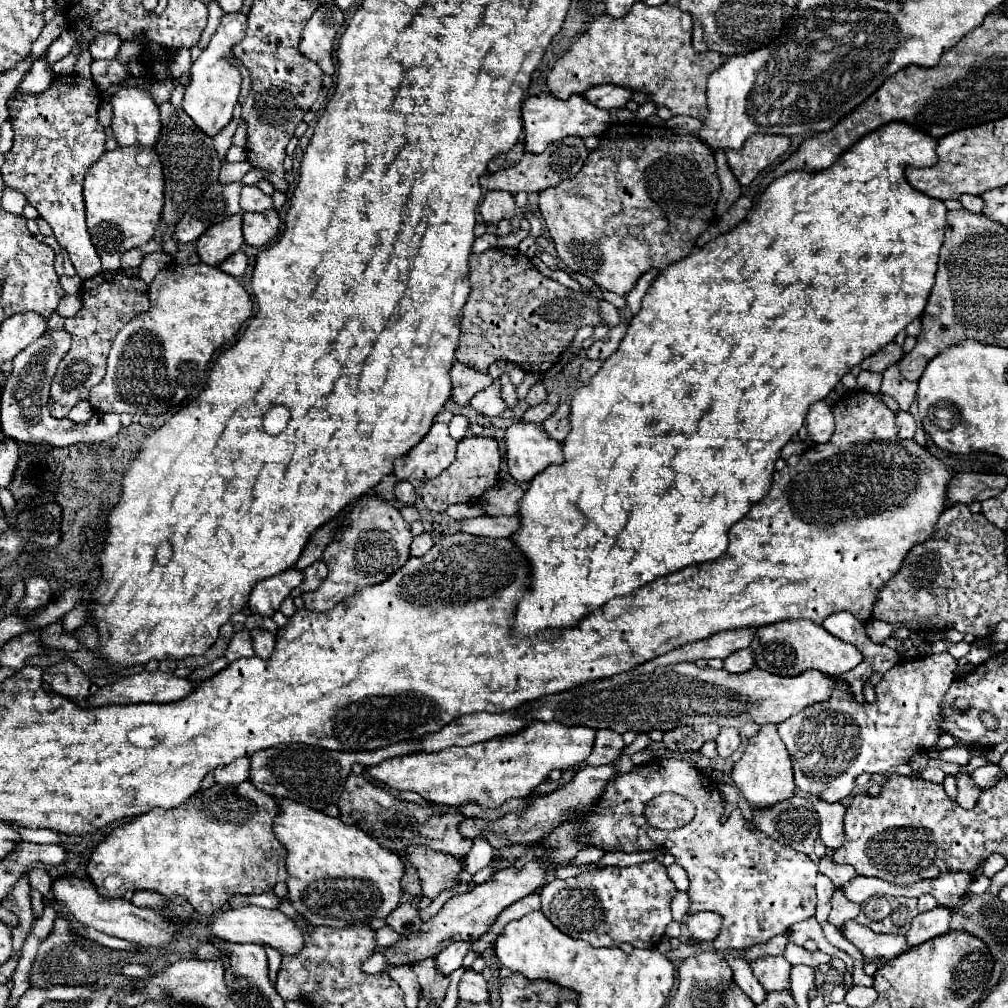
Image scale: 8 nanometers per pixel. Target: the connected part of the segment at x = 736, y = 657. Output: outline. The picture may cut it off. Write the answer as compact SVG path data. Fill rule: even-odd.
M741 649L741 653L733 653L725 659L725 669L729 673L745 673L753 667L755 667L755 659L751 649Z

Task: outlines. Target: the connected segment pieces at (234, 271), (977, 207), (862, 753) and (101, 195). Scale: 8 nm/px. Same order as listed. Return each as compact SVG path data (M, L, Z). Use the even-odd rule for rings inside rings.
M237 251L229 259L225 259L219 269L229 273L229 275L233 275L233 277L241 277L245 273L245 269L247 269L247 255L245 255L245 251Z
M961 195L959 201L961 201L963 207L965 207L967 211L971 211L971 213L981 213L983 207L985 207L983 197L975 197L975 195Z
M949 653L905 659L905 663L897 663L883 675L881 683L875 687L875 703L859 703L853 697L849 683L837 681L837 687L827 701L813 703L779 725L779 735L787 745L793 761L795 785L807 795L819 797L827 803L837 803L851 795L851 791L855 789L855 779L861 773L887 773L901 763L909 763L915 753L921 753L921 749L923 753L931 751L931 747L941 737L939 705L955 679L955 669L957 661Z
M117 147L115 151L105 151L103 157L89 167L83 181L85 197L85 217L91 241L97 255L103 261L105 271L119 269L119 259L125 251L141 247L147 243L161 219L163 209L163 171L157 155L149 167L139 167L135 157L143 147Z

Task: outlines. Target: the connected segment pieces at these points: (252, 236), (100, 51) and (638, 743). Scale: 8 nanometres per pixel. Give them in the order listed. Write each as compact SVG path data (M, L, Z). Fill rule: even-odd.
M275 209L265 213L245 213L243 215L243 237L247 245L263 247L265 243L273 241L279 233L279 215Z
M97 33L93 43L89 45L89 51L93 59L113 59L121 47L121 37L117 33Z
M643 733L643 735L637 735L637 739L635 739L631 745L627 745L627 747L623 749L623 753L625 753L625 755L639 753L639 751L647 749L647 747L649 747L649 743L651 743L651 739L649 739L649 735L647 735L647 733Z

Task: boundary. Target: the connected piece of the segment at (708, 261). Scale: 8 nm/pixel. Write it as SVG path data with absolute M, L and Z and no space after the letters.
M893 121L891 125L885 125L881 129L877 129L877 133L869 135L869 137L863 137L861 141L857 141L857 145L853 145L853 149L847 149L847 153L843 153L835 165L827 167L827 169L821 169L821 171L789 171L787 175L783 177L777 177L769 183L769 187L761 193L761 197L757 199L757 203L753 205L753 209L747 213L745 221L739 223L737 227L733 227L731 231L707 241L703 247L695 249L689 257L683 257L681 261L675 261L671 263L669 267L661 269L657 279L651 283L651 287L647 289L647 295L643 297L643 307L641 311L631 319L629 327L627 327L627 333L619 345L619 349L603 361L603 367L599 369L599 373L593 377L593 381L585 387L579 387L573 395L573 401L571 401L571 433L569 437L565 439L563 443L563 455L565 455L565 461L563 465L551 465L549 469L541 471L537 477L533 477L533 481L529 483L529 489L525 493L525 497L521 499L521 509L519 509L519 515L521 515L521 521L525 521L525 527L521 527L521 533L517 533L517 537L511 537L511 541L529 557L531 561L531 589L523 595L519 595L519 605L517 605L517 615L515 615L515 623L513 623L513 631L527 637L527 635L539 635L543 629L551 627L551 629L567 629L567 627L573 627L579 623L579 619L583 619L585 615L589 615L593 609L599 609L601 605L605 605L609 599L617 597L617 595L627 595L627 593L633 593L635 589L639 589L641 585L645 583L651 583L653 579L657 577L663 577L663 575L669 575L669 573L675 573L675 571L681 571L683 567L689 567L689 565L695 565L695 563L705 563L705 561L711 561L711 559L717 559L725 553L727 549L727 533L729 533L729 527L739 521L741 517L745 517L745 513L769 491L769 485L771 485L771 475L773 475L773 467L775 467L775 461L779 459L779 451L781 447L801 429L801 425L805 423L805 415L807 415L807 409L811 403L815 401L821 401L829 395L829 391L841 381L841 377L845 373L851 371L851 367L859 365L865 357L877 353L881 347L885 347L887 343L891 343L895 339L895 335L905 329L913 319L917 319L923 309L925 309L925 303L927 303L927 297L931 293L931 287L935 283L935 271L937 271L937 259L939 259L939 249L941 249L941 243L943 243L943 229L945 229L945 205L943 201L939 199L933 199L925 193L919 193L917 189L913 189L907 179L905 179L905 167L907 165L913 165L913 167L931 167L935 165L935 147L937 147L937 139L933 137L927 137L927 133L919 131L919 129L913 129L911 125L905 125L903 121Z

